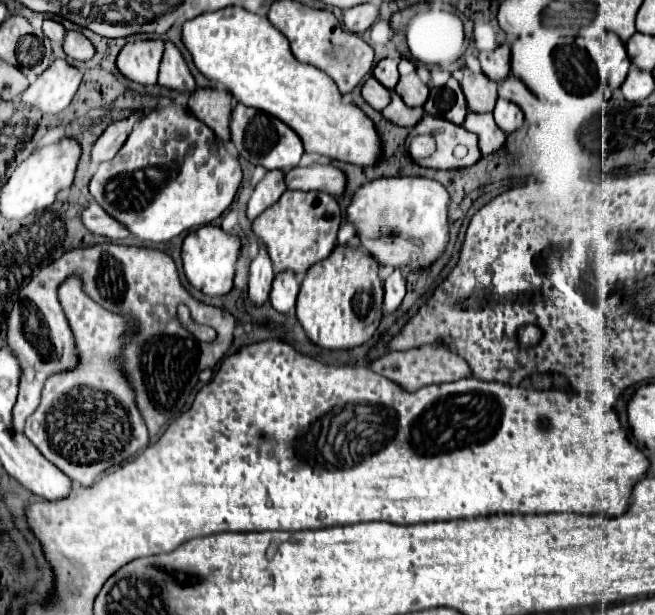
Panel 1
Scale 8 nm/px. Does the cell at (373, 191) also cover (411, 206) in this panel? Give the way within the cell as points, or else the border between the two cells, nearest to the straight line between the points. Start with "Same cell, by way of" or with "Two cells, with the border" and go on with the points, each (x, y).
Same cell, by way of (392, 202)

